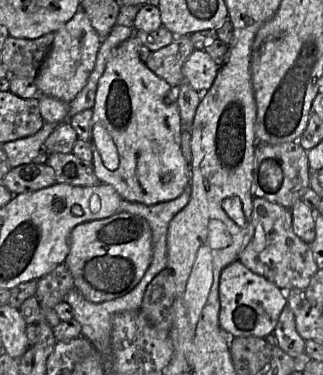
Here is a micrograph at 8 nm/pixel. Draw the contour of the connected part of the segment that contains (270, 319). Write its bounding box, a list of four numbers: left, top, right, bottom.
[219,260,287,338]

